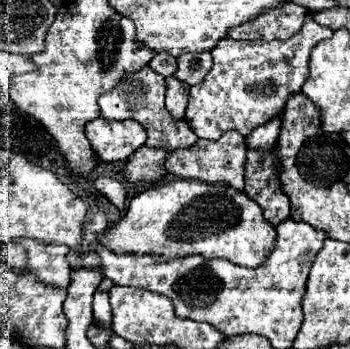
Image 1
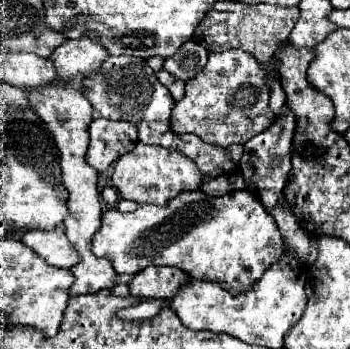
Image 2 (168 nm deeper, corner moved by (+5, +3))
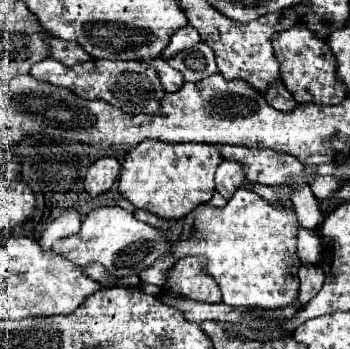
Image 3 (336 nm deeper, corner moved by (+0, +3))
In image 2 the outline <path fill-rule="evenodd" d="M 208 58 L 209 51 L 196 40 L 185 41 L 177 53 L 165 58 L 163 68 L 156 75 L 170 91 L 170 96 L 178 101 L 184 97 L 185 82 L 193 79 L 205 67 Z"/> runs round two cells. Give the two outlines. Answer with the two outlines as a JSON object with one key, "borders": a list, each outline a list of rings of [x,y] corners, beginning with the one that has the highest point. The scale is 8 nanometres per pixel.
{"borders":[[[[196,40],[185,41],[177,53],[165,58],[163,68],[176,79],[189,81],[205,67],[208,62],[209,51],[207,51]]],[[[164,68],[160,69],[160,71],[156,72],[160,83],[170,91],[170,96],[178,101],[184,97],[185,92],[185,81],[181,81],[180,79],[176,79],[172,76],[168,71],[165,71]]]]}

